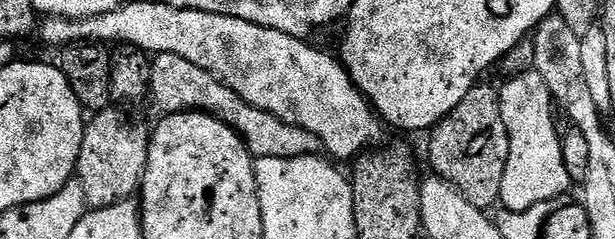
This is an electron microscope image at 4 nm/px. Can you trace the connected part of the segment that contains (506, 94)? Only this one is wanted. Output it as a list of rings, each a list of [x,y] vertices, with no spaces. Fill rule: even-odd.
[[[535,69],[503,84],[499,87],[500,107],[510,136],[510,156],[506,160],[506,176],[502,176],[499,205],[505,211],[522,212],[569,193],[573,180],[562,160],[561,135],[556,134],[556,122],[552,119],[554,103],[546,80]]]

